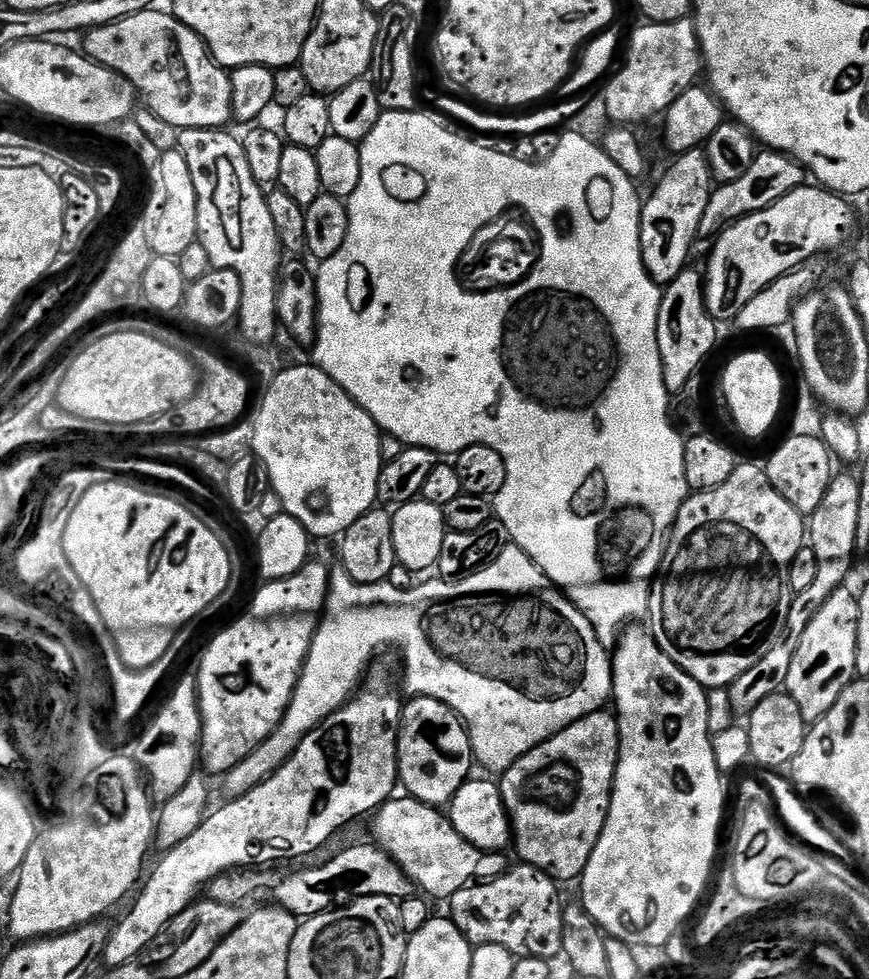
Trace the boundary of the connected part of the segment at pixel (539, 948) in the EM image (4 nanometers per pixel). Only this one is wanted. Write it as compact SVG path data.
M523 862L509 867L498 878L468 885L450 898L450 918L469 944L506 946L518 958L537 956L551 961L563 953L564 904L557 881L542 870Z

